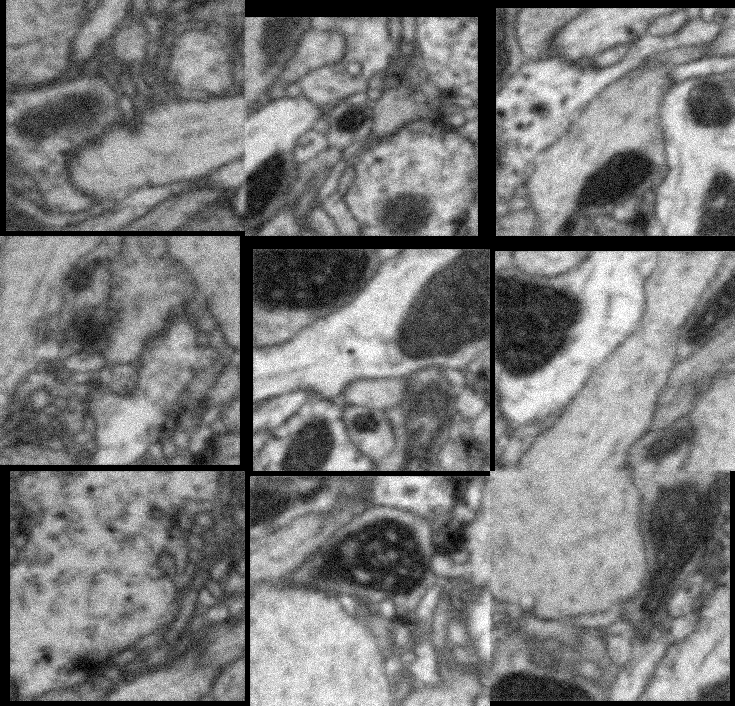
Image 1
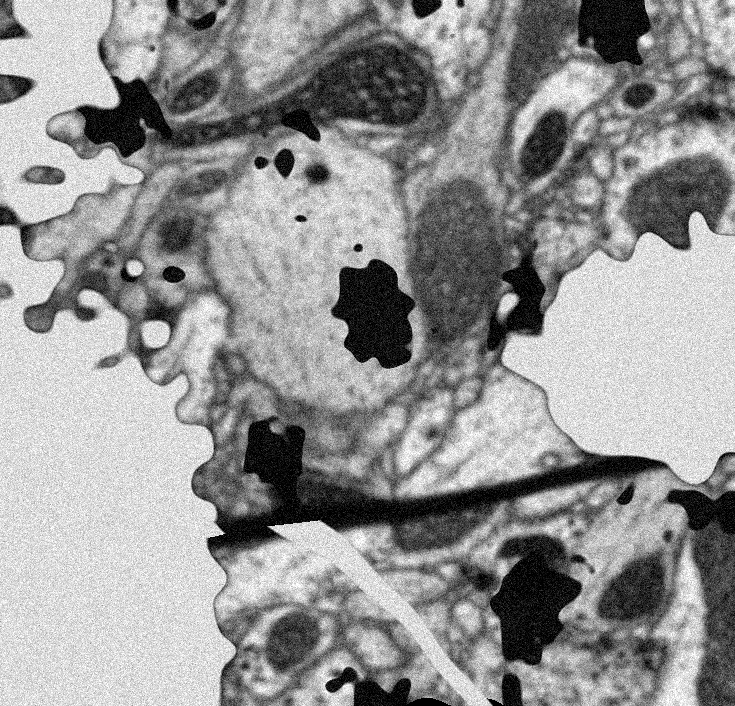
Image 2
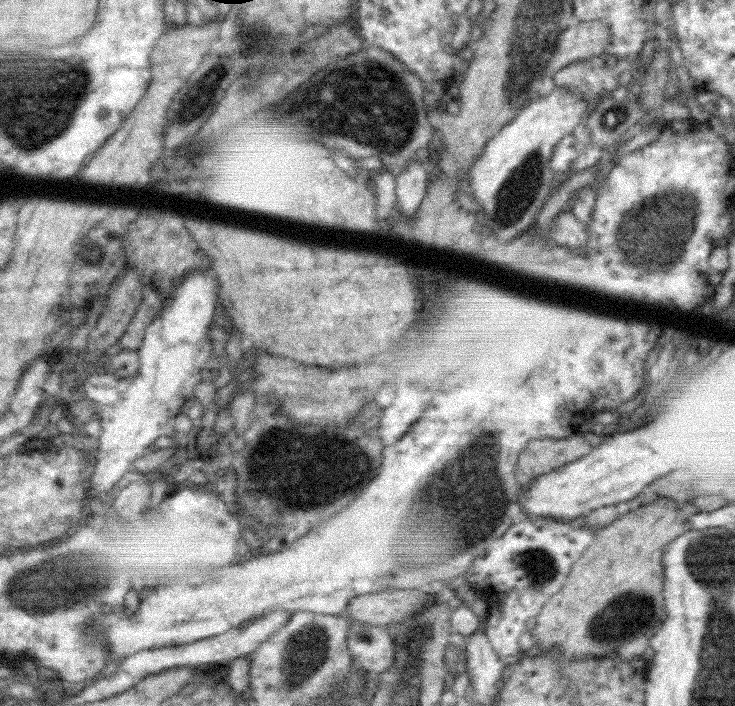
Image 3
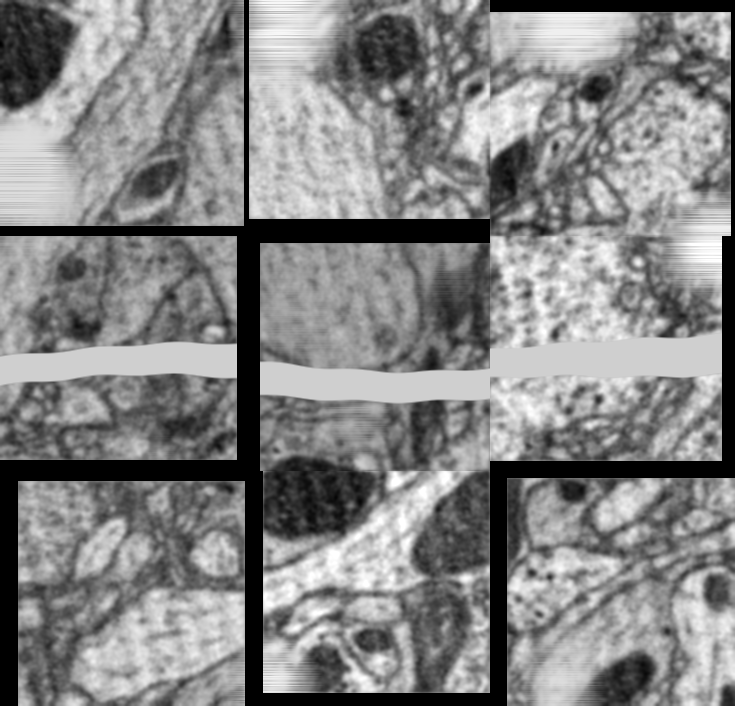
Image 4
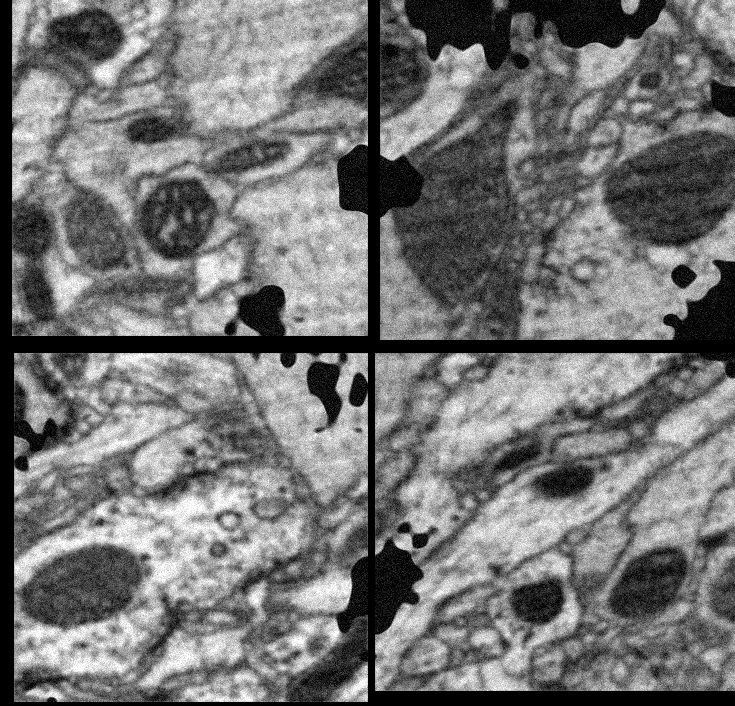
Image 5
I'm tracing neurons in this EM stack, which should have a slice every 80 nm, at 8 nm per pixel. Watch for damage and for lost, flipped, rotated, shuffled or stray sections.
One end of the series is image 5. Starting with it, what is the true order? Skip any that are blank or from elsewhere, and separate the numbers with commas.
5, 2, 3, 1, 4

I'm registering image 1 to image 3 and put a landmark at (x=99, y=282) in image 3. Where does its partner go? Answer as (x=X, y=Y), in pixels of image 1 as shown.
(x=89, y=301)

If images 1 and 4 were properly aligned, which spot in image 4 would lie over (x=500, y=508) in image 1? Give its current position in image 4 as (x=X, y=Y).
(x=274, y=267)

